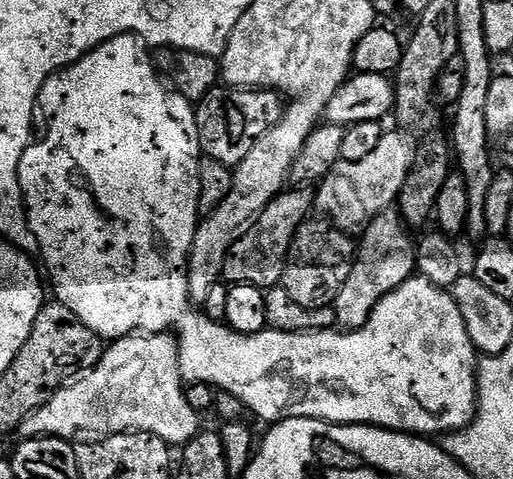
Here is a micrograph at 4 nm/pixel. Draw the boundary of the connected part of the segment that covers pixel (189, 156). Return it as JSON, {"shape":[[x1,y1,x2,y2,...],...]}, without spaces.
{"shape":[[125,35,125,36,123,36,123,37,115,37,115,38,114,38,114,39,110,39,110,40,109,40,109,41,107,41,107,42,106,42,106,43,102,43,102,44,101,44,101,45,100,45,100,46,98,46,98,48,96,48,96,49,94,49,94,50,92,50,92,52,91,52,91,53,87,53,87,55,86,55,86,56,85,56,85,57,84,57,84,58,82,58,82,59,81,59,81,60,80,60,80,61,75,61,75,63,73,63,73,64,72,64,72,65,69,65,69,66,68,66,68,68,66,68,66,69,61,69,61,70,59,70,59,71,57,71,57,72,55,72,55,73,53,73,53,74,52,74,52,76,51,76,51,77,49,77,49,78,48,78,48,82,46,82,46,83,45,83,45,84,44,84,44,85,43,85,43,86,42,86,42,88,40,88,40,100,39,100,39,102,38,102,38,109,39,109,39,112,40,112,40,113,41,113,41,114,42,114,42,113,43,113,43,112,44,112,44,113,45,113,45,115,46,115,46,116,48,116,48,130,46,130,46,131,45,131,45,133,44,133,44,138,42,138,42,139,41,139,41,141,40,141,40,142,38,142,38,141,39,141,39,140,37,140,37,141,36,141,36,142,35,142,35,143,32,143,32,144,29,144,29,146,28,146,28,149,27,149,27,151,26,151,26,152,25,152,25,153,24,153,24,154,23,154,23,155,22,155,22,163,21,163,21,164,20,164,20,166,19,166,19,167,18,167,18,175,19,175,19,176,20,176,20,190,21,190,21,191,22,191,22,195,23,195,23,196,24,196,24,212,25,212,25,213,27,213,27,214,28,214,28,222,29,222,29,223,30,223,30,227,31,227,31,228,32,228,32,230,33,230,33,231,34,231,34,235,35,235,35,236,36,236,36,238,37,238,37,239,38,239,38,243,39,243,39,244,40,244,40,251,39,251,39,256,40,256,40,257,41,257,41,258,43,258,43,257,44,257,44,265,45,265,45,266,44,266,44,265,43,265,43,268,44,268,44,269,45,269,45,270,46,270,46,273,47,273,47,269,46,269,46,268,48,268,48,273,49,273,49,275,50,275,50,276,52,276,52,289,53,289,53,291,54,291,54,292,56,292,56,297,55,297,55,300,56,300,56,301,57,301,57,302,59,302,59,304,61,304,61,305,65,305,65,307,67,307,67,309,68,309,68,310,70,310,70,311,71,311,71,312,72,312,72,313,73,313,73,314,74,314,74,315,75,315,75,317,76,317,76,320,78,320,78,321,81,321,81,323,83,323,83,324,84,324,84,325,85,325,85,326,86,326,86,328,87,328,87,329,89,329,89,330,90,330,90,331,94,331,94,332,95,332,95,333,96,333,96,335,97,335,97,338,100,338,100,339,103,339,103,340,104,340,104,341,105,341,105,342,108,342,108,343,111,343,111,342,113,342,113,341,119,341,119,340,120,340,120,338,121,338,121,337,131,337,131,336,133,336,133,335,136,335,136,334,139,334,139,333,141,333,141,334,144,334,144,335,164,335,164,334,167,334,167,333,164,333,164,332,166,332,166,331,167,331,167,329,169,329,169,331,170,331,170,332,172,332,172,333,176,333,176,337,175,337,175,336,174,336,174,344,175,344,175,347,176,347,176,351,177,351,177,354,178,354,178,373,179,373,179,376,180,376,180,377,181,377,181,378,183,378,183,380,184,380,184,381,185,381,185,382,188,382,188,383,191,383,191,384,194,384,194,385,211,385,211,386,213,386,213,387,215,387,215,388,216,388,216,389,217,389,217,390,224,390,224,391,226,391,226,392,229,392,229,393,230,393,230,395,234,395,234,396,237,396,237,397,238,397,238,399,240,399,240,400,241,400,241,401,242,401,242,403,243,403,243,404,244,404,244,406,245,406,245,408,246,408,246,409,247,409,247,412,248,412,248,413,249,413,249,414,251,414,251,416,252,416,252,415,254,415,254,416,256,416,256,417,261,417,261,419,262,419,262,420,264,420,264,421,268,421,268,422,267,422,267,423,275,423,275,422,278,422,278,421,288,421,288,420,289,420,289,419,290,419,290,418,291,418,291,417,309,417,309,418,310,418,310,419,318,419,318,420,319,420,319,421,328,421,328,422,330,422,330,424,331,424,331,425,378,425,378,426,380,426,380,428,382,428,382,429,390,429,390,430,393,430,393,431,395,431,395,432,398,432,398,433,411,433,411,434,413,434,413,435,432,435,432,434,428,434,428,433,437,433,437,435,443,435,443,434,446,434,446,433,457,433,457,431,458,431,458,430,459,430,459,429,464,429,464,428,465,428,465,427,467,427,467,425,469,425,469,423,470,423,470,422,472,422,472,419,473,419,473,417,475,417,475,415,476,415,476,370,477,370,477,368,478,368,478,354,477,354,477,351,476,351,476,349,475,349,475,347,473,347,473,346,472,346,472,340,471,340,471,339,470,339,470,335,469,335,469,334,468,334,468,332,467,332,467,331,466,331,466,323,462,323,462,311,458,311,458,303,457,303,457,302,456,302,456,301,455,301,455,299,453,299,453,298,452,298,452,294,451,294,451,292,449,292,449,290,447,290,447,289,440,289,440,288,438,288,438,286,437,286,437,285,432,285,432,284,430,284,430,282,428,282,428,281,427,281,427,280,426,280,426,279,425,279,425,278,424,278,424,277,422,277,422,276,419,276,419,275,414,275,414,276,413,276,413,277,411,277,411,278,410,278,410,279,409,279,409,280,408,280,408,281,407,281,407,282,406,282,406,283,402,283,402,284,401,284,401,285,399,285,399,287,397,287,397,289,395,289,395,290,394,290,394,291,393,291,393,292,392,292,392,293,391,293,391,294,390,294,390,295,386,295,386,299,382,299,382,303,378,303,378,307,374,307,374,311,373,311,373,312,372,312,372,314,371,314,371,315,370,315,370,319,369,319,369,320,368,320,368,322,367,322,367,323,366,323,366,324,364,324,364,326,363,326,363,327,361,327,361,328,360,328,360,329,354,329,354,330,351,330,351,331,325,331,325,332,322,332,322,333,283,333,283,332,282,332,282,331,278,331,278,330,277,330,277,329,269,329,269,328,265,328,265,330,264,330,264,332,262,332,262,333,236,333,236,332,234,332,234,330,233,330,233,329,229,329,229,328,228,328,228,326,227,326,227,324,224,324,224,323,221,323,221,322,218,322,218,321,211,321,211,320,210,320,210,318,208,318,208,317,207,317,207,315,206,315,206,314,205,314,205,313,204,313,204,312,202,312,202,311,201,311,201,310,200,310,200,309,199,309,199,308,197,308,197,306,196,306,196,305,195,305,195,304,194,304,194,302,193,302,193,300,192,300,192,296,191,296,191,295,190,295,190,287,189,287,189,286,188,286,188,257,189,257,189,255,191,255,191,253,192,253,192,244,193,244,193,243,194,243,194,239,195,239,195,238,196,238,196,227,197,227,197,224,198,224,198,218,199,218,199,217,200,217,200,216,201,216,201,211,200,211,200,159,201,159,201,156,202,156,202,150,201,150,201,147,200,147,200,140,199,140,199,139,198,139,198,127,197,127,197,126,196,126,196,111,195,111,195,108,194,108,194,105,193,105,193,103,191,103,191,102,190,102,190,101,187,101,187,100,186,100,186,98,184,98,184,97,183,97,183,96,182,96,182,95,181,95,181,94,180,94,180,93,178,93,178,92,177,92,177,91,173,91,173,90,172,90,172,89,171,89,171,88,169,88,169,86,168,86,168,85,167,85,167,84,164,84,164,85,165,85,165,86,164,86,164,85,160,85,160,81,162,81,162,77,161,77,161,74,159,74,159,73,157,73,157,72,156,72,156,69,155,69,155,67,154,67,154,66,153,66,153,65,152,65,152,59,151,59,151,56,150,56,150,53,149,53,149,50,148,50,148,49,147,49,147,48,146,48,146,45,145,45,145,42,143,42,143,41,141,41,141,40,140,40,140,38,139,38,139,37,134,37,134,36,131,36,131,35]]}

